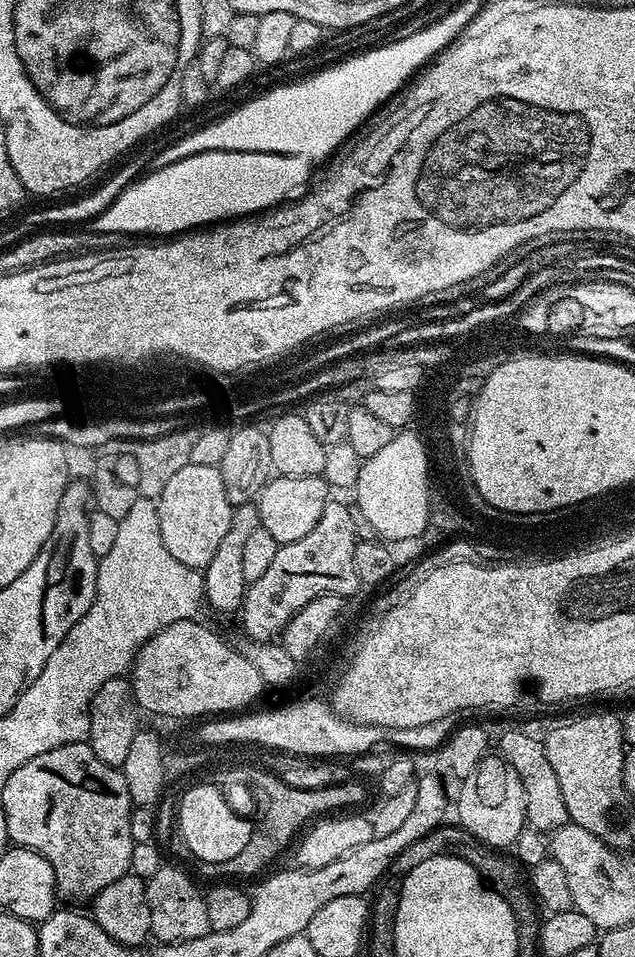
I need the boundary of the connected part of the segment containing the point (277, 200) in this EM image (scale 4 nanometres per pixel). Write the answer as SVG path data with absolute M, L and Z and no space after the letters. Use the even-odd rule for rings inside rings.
M200 152L190 158L182 158L170 166L166 166L157 172L149 171L141 175L135 182L128 184L121 192L120 196L104 212L91 221L90 227L96 232L168 232L164 234L184 234L189 230L199 229L201 226L212 226L217 222L227 221L229 218L247 218L253 214L259 214L265 210L271 210L287 201L293 195L289 188L258 188L258 186L244 186L244 184L258 184L258 180L288 180L288 178L298 178L294 184L302 182L302 178L310 178L306 175L306 170L314 170L314 164L304 164L304 160L284 160L282 154L277 152ZM218 180L222 184L234 184L234 188L218 188Z

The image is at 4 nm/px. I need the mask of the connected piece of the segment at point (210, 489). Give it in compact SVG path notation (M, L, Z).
M190 463L182 466L182 470L166 482L166 490L158 497L158 518L166 550L170 550L182 566L203 570L210 558L214 558L222 538L226 538L233 511L233 504L226 498L226 486L222 486L219 468Z

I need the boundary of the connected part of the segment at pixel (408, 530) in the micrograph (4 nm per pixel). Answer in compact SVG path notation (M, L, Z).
M400 430L393 435L390 442L386 442L386 446L382 446L382 450L378 450L378 454L367 457L361 463L358 482L354 489L354 495L356 495L354 504L361 508L367 521L374 526L378 536L385 541L399 542L404 539L414 539L420 528L428 523L429 490L426 488L424 460L425 455L421 451L420 441L412 439L406 430Z

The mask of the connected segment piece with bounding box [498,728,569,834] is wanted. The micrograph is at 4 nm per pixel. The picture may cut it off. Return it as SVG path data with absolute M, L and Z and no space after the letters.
M512 728L500 736L499 755L518 774L524 791L524 818L529 829L551 834L556 828L569 823L566 802L562 802L562 790L558 790L558 777L550 766L550 758L546 758L543 739L539 735L531 736L520 728Z

